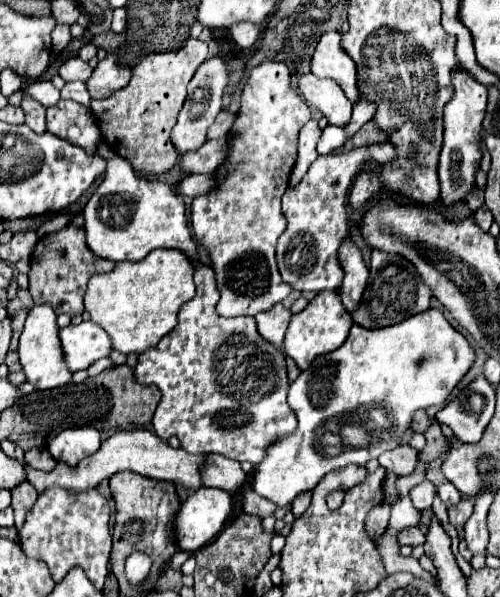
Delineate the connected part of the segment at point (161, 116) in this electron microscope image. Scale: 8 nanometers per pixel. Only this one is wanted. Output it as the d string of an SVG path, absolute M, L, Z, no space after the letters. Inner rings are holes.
M188 38L178 52L144 56L132 68L132 80L126 88L118 90L110 98L92 100L92 112L100 120L104 140L112 150L128 158L136 172L164 174L178 162L176 148L170 142L170 132L176 124L178 112L182 110L186 86L206 56L208 46L196 38ZM106 122L112 122L114 128L106 128ZM132 140L134 148L130 146L128 150L128 142Z

